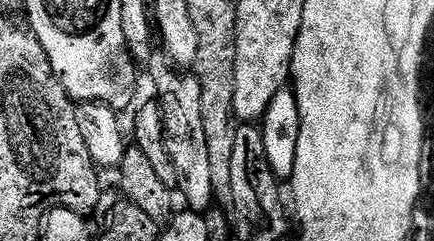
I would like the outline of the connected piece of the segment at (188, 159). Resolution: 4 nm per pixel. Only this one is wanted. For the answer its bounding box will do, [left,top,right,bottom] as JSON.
[149,53,215,213]

